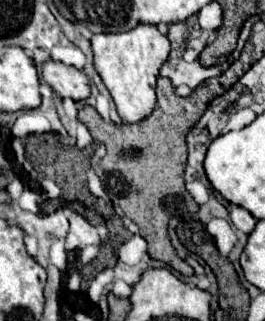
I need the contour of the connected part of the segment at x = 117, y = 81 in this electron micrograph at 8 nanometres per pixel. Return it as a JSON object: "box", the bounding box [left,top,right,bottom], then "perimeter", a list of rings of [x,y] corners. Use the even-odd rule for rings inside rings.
{"box":[90,24,170,122],"perimeter":[[[140,24],[128,32],[94,34],[90,42],[94,52],[94,68],[114,98],[122,122],[140,122],[150,116],[156,106],[158,70],[170,52],[168,38],[160,34],[156,26]]]}

